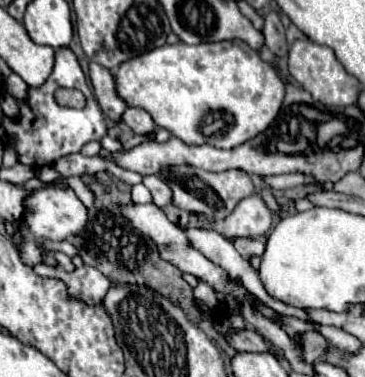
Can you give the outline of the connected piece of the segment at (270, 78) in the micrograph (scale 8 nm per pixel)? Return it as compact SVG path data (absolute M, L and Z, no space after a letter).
M241 39L199 43L199 45L187 45L187 43L163 45L121 63L115 79L119 97L125 99L125 103L131 107L145 109L153 117L155 125L167 129L183 143L189 145L207 143L219 149L233 149L263 133L277 117L285 97L285 85L275 73L275 69Z

